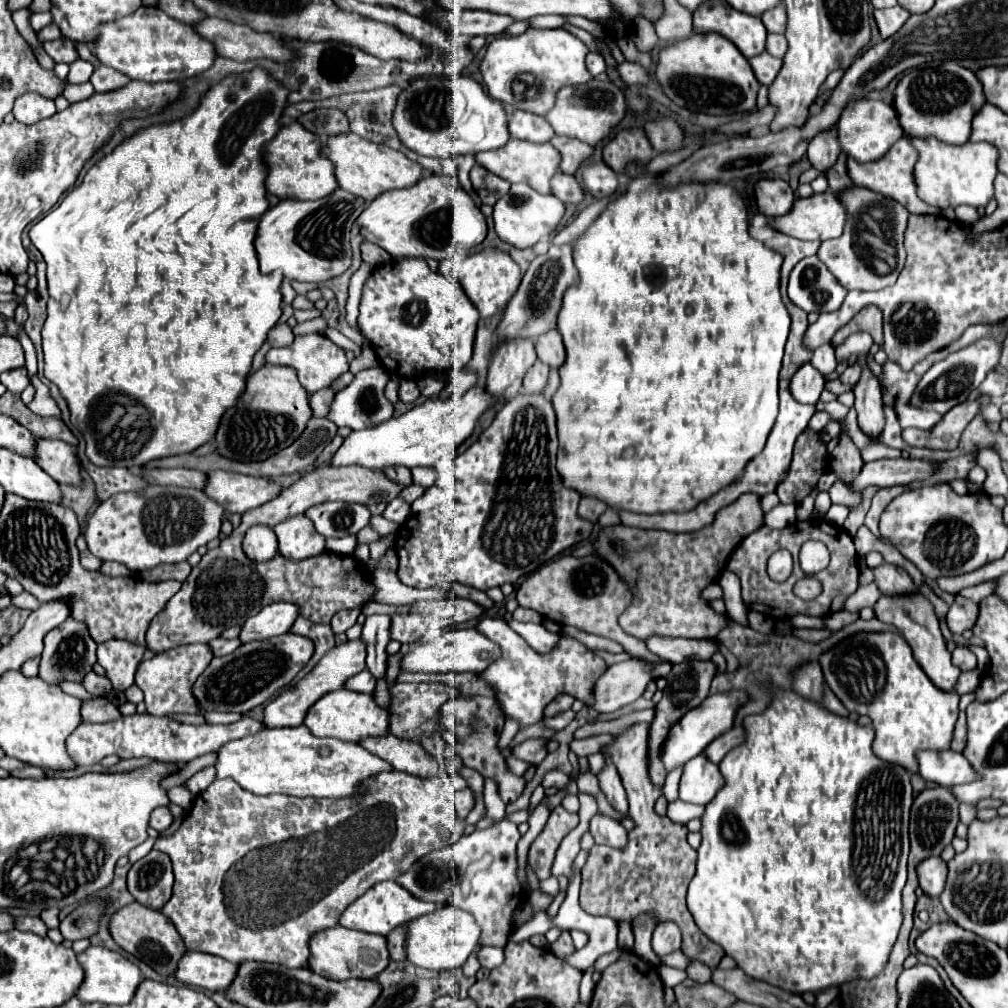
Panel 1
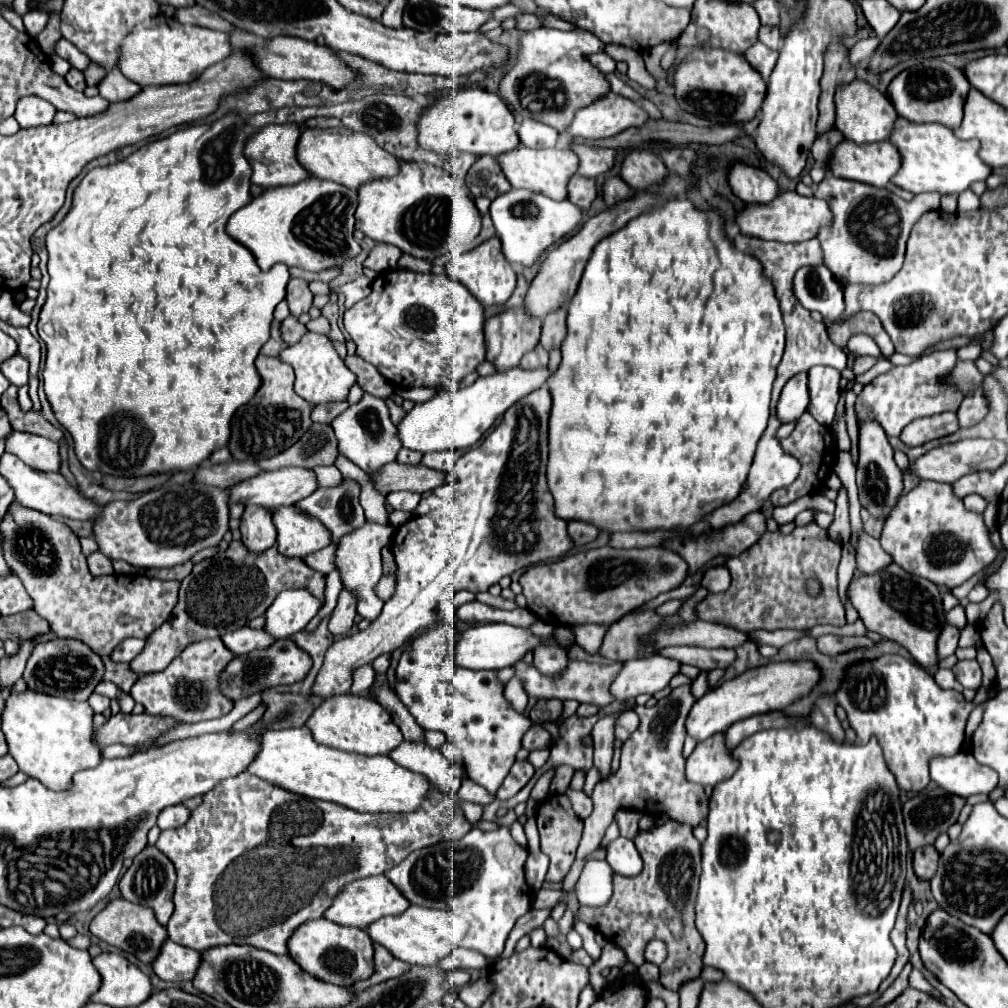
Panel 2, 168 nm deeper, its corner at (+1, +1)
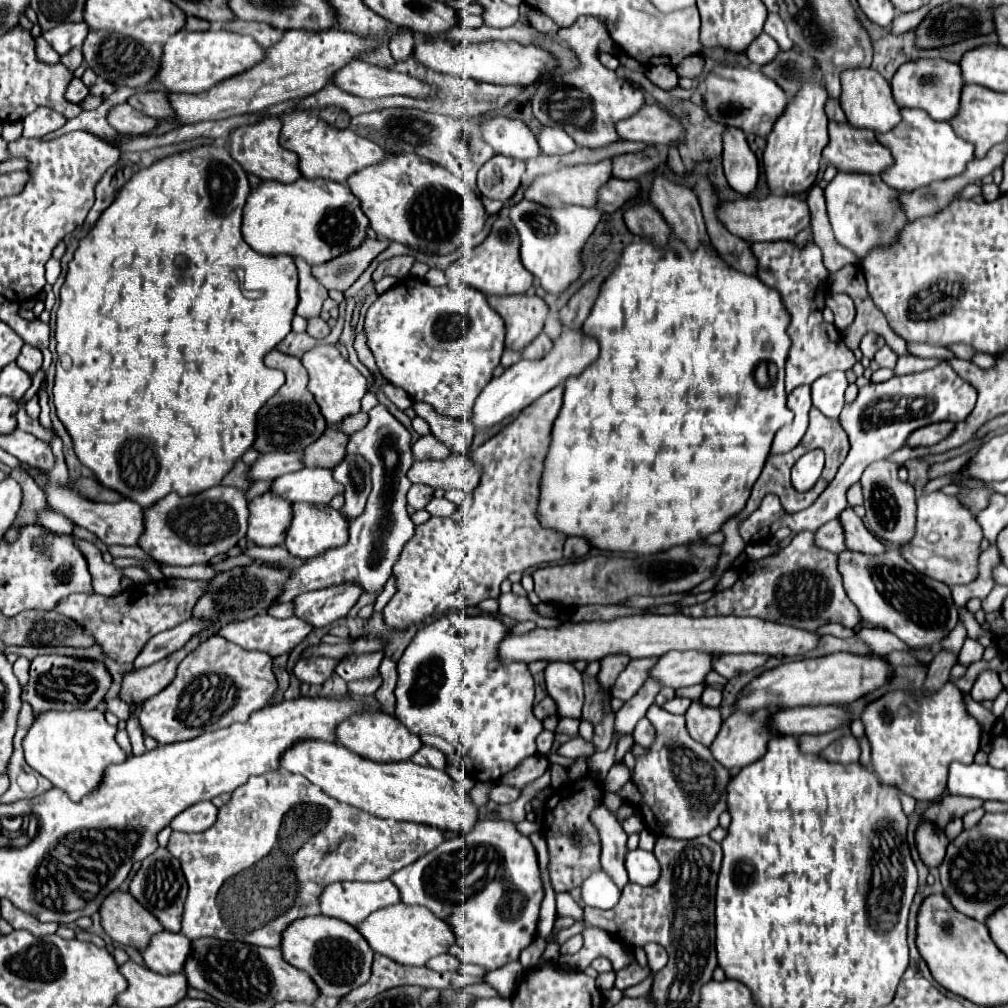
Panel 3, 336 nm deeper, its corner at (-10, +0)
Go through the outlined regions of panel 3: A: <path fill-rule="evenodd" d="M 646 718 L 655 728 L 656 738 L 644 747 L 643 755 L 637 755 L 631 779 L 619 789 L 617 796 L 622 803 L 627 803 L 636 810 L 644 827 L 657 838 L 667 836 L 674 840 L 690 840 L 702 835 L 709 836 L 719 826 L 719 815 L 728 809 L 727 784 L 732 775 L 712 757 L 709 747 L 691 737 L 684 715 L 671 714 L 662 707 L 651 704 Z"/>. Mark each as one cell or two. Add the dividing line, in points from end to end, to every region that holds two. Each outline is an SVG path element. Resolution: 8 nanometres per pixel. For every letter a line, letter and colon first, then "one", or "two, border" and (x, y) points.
A: one

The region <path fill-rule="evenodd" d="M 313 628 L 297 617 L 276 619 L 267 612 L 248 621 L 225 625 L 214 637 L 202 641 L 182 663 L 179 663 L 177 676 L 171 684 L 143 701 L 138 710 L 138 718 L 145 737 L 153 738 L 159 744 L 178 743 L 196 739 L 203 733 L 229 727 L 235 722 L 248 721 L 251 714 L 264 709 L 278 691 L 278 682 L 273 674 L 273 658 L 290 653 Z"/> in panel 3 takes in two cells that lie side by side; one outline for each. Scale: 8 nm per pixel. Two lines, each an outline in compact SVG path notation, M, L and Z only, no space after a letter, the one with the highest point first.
M264 612L248 621L231 622L216 634L246 651L262 651L274 658L290 653L313 628L294 616L276 619Z
M215 634L200 643L182 663L177 676L165 689L143 701L138 718L145 737L157 740L159 744L178 743L196 739L203 733L229 727L235 722L248 721L252 713L260 711L276 693L278 682L273 674L273 658L262 651L246 651L239 645Z

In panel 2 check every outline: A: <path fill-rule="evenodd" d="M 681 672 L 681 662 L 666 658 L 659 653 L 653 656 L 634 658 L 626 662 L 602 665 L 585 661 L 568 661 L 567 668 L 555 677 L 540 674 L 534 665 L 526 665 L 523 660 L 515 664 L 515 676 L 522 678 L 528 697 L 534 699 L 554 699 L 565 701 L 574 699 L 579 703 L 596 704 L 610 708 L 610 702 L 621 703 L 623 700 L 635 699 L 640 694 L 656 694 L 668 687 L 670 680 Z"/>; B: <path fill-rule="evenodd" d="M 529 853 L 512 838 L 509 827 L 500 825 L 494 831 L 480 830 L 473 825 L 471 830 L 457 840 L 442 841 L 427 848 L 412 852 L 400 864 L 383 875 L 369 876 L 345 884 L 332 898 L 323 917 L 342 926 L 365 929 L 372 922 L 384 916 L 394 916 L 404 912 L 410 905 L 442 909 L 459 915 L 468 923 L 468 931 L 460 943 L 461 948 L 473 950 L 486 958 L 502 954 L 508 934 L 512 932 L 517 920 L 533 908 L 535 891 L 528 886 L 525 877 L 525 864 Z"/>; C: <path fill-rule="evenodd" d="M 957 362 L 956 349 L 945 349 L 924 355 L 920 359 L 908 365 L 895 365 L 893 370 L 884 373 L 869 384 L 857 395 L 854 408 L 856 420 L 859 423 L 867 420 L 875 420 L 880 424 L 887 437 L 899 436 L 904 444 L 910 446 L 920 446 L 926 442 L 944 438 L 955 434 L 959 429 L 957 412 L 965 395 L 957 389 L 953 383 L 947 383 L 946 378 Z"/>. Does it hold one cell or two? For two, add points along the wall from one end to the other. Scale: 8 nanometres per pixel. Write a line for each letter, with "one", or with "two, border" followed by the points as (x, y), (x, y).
A: two, border (622, 662), (622, 666), (610, 685), (610, 693), (614, 701)
B: two, border (382, 875), (397, 889), (411, 904)
C: two, border (954, 413), (952, 411), (944, 411), (916, 418), (899, 435)

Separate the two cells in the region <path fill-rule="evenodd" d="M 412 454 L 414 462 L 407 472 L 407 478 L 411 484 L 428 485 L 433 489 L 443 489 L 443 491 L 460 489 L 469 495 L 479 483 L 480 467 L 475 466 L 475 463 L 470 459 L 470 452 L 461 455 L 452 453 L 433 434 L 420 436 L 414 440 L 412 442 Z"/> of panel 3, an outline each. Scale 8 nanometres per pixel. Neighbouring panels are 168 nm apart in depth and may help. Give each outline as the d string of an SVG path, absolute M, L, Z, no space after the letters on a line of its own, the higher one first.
M428 434L412 442L412 454L414 460L442 460L449 457L450 450L433 434Z
M450 452L447 459L414 460L407 478L411 484L428 485L443 491L460 489L469 495L479 483L480 467L470 459L470 452L461 455Z

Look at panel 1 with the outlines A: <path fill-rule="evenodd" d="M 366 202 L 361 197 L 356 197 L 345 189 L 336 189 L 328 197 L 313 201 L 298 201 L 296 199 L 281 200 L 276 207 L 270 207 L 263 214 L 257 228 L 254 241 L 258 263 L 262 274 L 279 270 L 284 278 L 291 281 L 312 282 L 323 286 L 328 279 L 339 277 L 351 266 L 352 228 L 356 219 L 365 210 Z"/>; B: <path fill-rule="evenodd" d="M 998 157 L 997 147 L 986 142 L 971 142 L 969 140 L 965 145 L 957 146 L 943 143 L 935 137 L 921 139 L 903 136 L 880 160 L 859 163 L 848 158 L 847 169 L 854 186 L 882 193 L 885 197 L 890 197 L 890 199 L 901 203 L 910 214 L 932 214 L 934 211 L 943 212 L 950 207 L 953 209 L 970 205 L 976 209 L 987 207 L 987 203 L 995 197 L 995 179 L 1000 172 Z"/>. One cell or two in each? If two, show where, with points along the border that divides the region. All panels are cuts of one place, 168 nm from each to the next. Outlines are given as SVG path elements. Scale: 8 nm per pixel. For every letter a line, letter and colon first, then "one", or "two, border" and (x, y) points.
A: one
B: two, border (910, 138), (912, 146), (918, 153), (913, 169), (916, 192), (933, 211)

